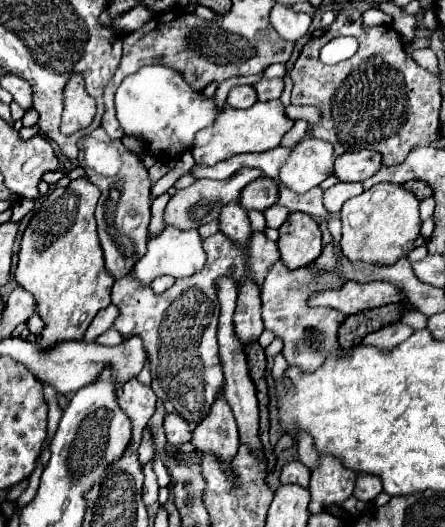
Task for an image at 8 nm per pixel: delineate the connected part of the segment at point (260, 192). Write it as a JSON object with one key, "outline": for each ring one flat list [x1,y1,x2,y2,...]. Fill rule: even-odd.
{"outline":[[258,177,256,181,248,183,240,195,240,205,246,211,266,211,274,203,278,203,278,181,270,177]]}

